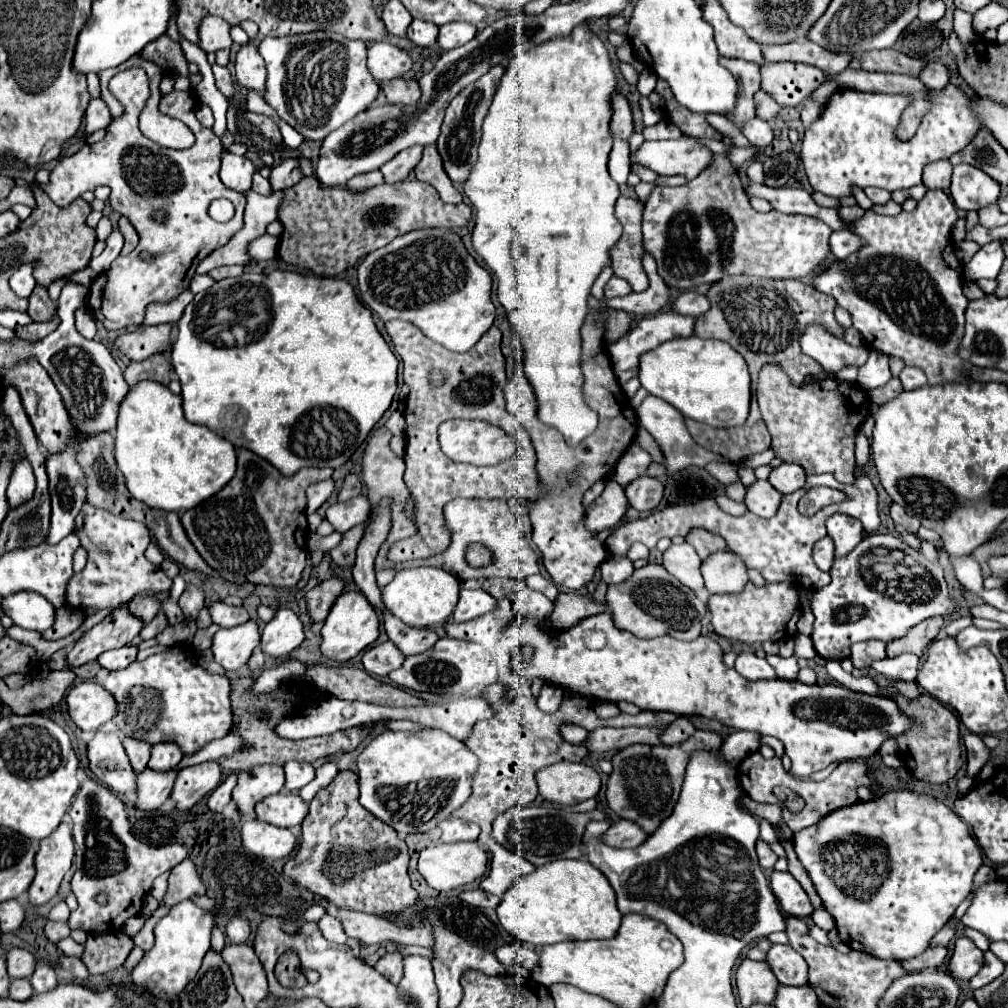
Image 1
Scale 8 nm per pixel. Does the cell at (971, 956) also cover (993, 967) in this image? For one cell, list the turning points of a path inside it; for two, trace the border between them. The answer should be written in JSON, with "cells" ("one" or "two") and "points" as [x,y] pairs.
{"cells":"two","points":[[969,980],[972,979],[975,975],[977,975],[977,973],[980,971],[980,968],[983,966],[984,952]]}

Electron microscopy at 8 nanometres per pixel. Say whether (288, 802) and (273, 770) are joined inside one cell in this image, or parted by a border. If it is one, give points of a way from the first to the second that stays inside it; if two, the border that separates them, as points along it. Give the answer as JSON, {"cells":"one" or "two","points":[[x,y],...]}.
{"cells":"two","points":[[256,818],[255,805],[258,805],[259,801],[264,801],[266,798],[269,798],[270,796],[279,793],[279,791],[282,791],[283,789]]}

